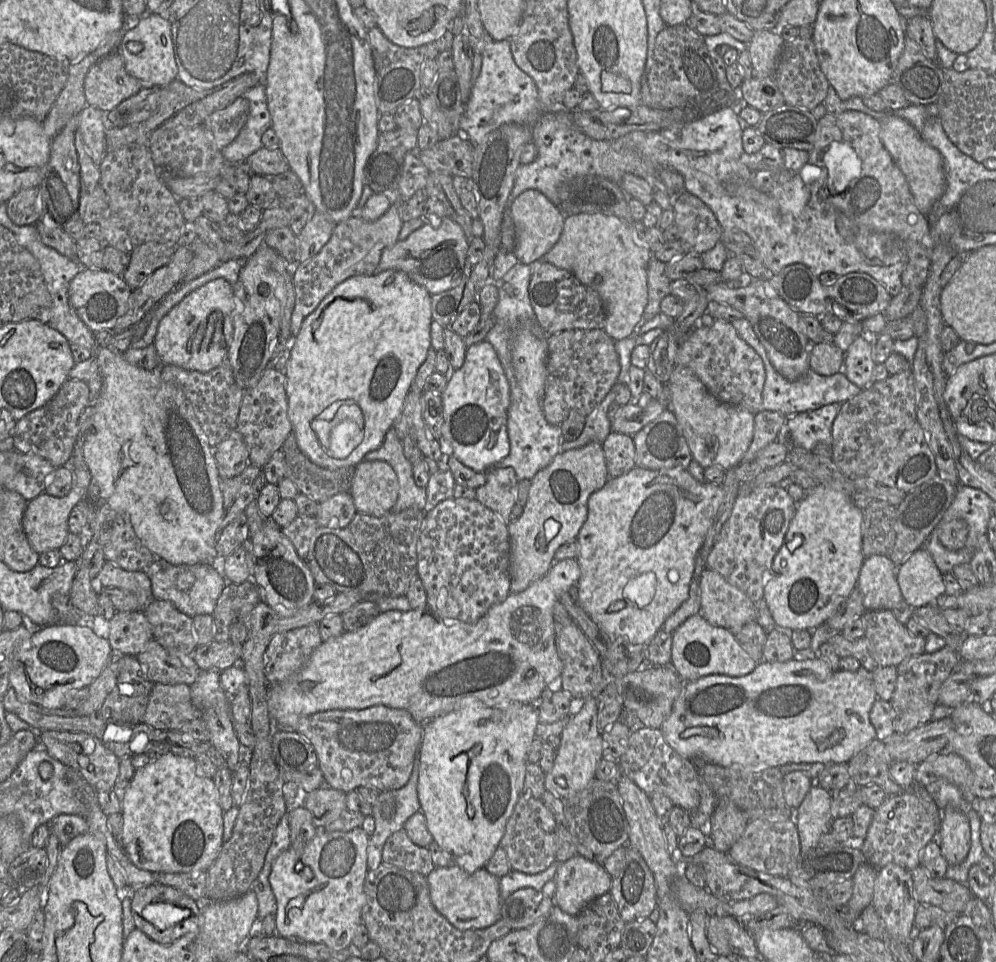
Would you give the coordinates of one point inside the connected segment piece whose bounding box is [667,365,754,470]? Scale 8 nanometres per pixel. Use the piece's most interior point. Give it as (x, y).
(718, 434)

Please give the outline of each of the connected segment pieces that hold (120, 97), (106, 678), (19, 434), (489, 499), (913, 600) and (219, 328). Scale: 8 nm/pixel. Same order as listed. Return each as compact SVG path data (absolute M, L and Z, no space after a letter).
M115 51L93 65L86 74L86 106L108 113L144 86L144 83L126 72L122 56Z
M117 655L108 663L98 678L89 688L87 699L76 709L75 713L80 716L88 716L97 713L104 700L114 690L117 683Z
M70 378L66 380L48 403L17 421L12 435L14 449L21 453L40 456L56 469L63 466L72 455L78 436L79 417L88 405L89 395L86 382Z
M492 467L486 472L486 482L475 489L475 499L495 512L508 526L509 515L516 504L518 480L512 467Z
M924 547L897 567L897 582L903 600L914 609L933 605L935 599L945 593L943 575Z
M223 278L209 281L189 293L161 319L153 344L162 365L205 373L227 360L237 309L233 289Z

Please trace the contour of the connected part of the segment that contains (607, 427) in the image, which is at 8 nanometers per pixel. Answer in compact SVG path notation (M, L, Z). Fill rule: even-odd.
M617 383L606 395L603 401L588 415L584 429L580 436L574 441L563 440L561 452L583 447L591 442L603 444L611 433L611 422L608 418L608 409L617 394Z

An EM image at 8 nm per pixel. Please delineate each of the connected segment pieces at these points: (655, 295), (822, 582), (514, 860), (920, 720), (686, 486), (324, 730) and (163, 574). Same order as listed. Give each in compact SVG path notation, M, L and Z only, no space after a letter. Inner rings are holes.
M650 252L647 266L648 302L643 311L642 318L633 332L637 332L645 322L661 312L660 303L665 296L670 294L670 284L672 281L666 275L665 264L659 261L654 253Z
M818 484L806 492L803 500L797 503L796 514L773 559L773 577L764 587L763 598L777 628L790 633L824 624L857 587L860 569L865 560L862 553L863 510L855 506L851 495L825 484Z
M520 796L507 821L499 847L506 852L511 869L525 874L543 872L556 861L557 824L540 799Z
M946 644L936 652L909 657L897 666L896 687L889 700L895 733L907 733L931 721L940 688L960 661L957 650Z
M635 466L627 474L616 478L609 478L604 487L592 493L588 498L587 519L581 527L577 542L579 544L579 553L577 561L580 566L581 575L577 583L578 603L584 612L598 626L604 639L624 637L633 644L647 646L648 643L657 635L666 619L671 616L689 597L689 590L693 578L696 556L700 552L706 540L708 531L713 524L714 518L724 499L724 490L709 482L698 482L686 469L672 468L663 470L649 470ZM670 570L676 570L677 580L671 582L668 579Z
M378 705L362 710L334 709L304 716L299 719L296 732L314 747L325 786L344 793L356 791L360 787L387 792L407 785L412 774L415 755L418 751L420 753L423 724L417 723L405 710Z
M156 558L146 569L151 580L154 599L168 600L182 613L194 618L197 615L212 615L219 596L229 583L220 569L220 560L214 563L174 565Z

